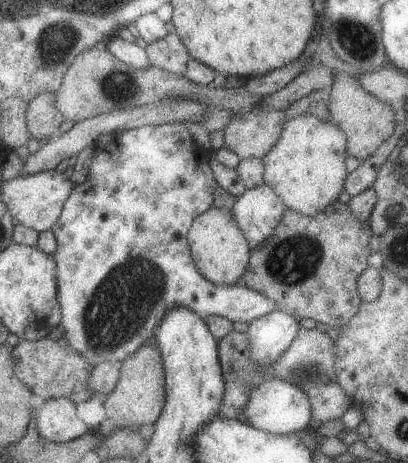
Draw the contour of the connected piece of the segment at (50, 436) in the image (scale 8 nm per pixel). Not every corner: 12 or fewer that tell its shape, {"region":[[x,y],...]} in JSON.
{"region":[[67,397],[34,410],[40,435],[54,443],[90,430]]}

